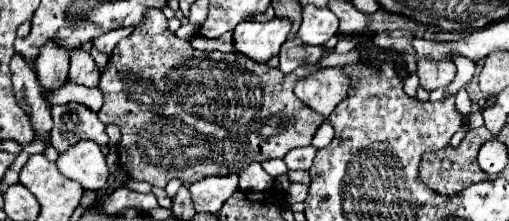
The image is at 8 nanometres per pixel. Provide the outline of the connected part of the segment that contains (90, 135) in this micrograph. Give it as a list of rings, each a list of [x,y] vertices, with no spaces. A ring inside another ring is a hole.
[[[69,103],[55,105],[53,113],[53,129],[51,129],[51,145],[57,151],[65,151],[69,145],[81,139],[93,139],[99,145],[107,145],[109,137],[105,133],[105,123],[99,121],[97,113],[85,109],[85,105]]]

